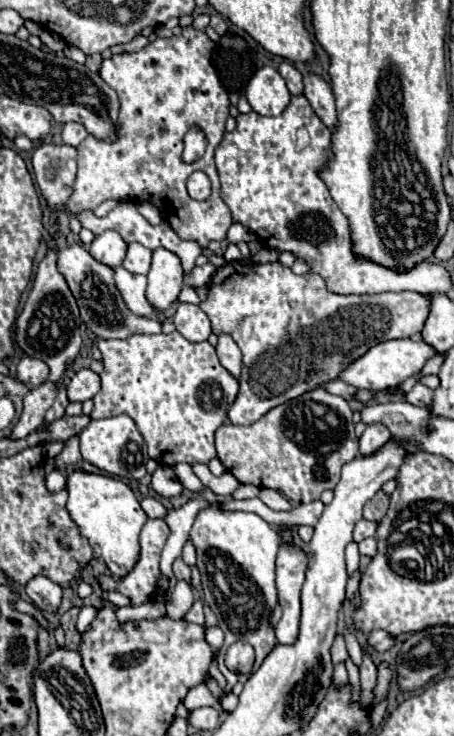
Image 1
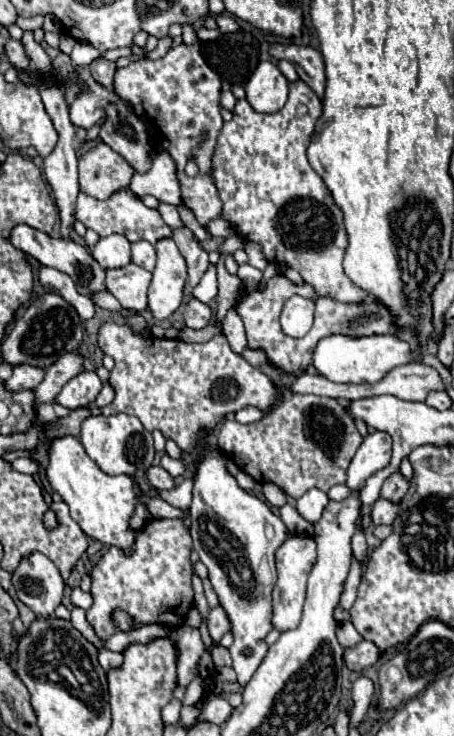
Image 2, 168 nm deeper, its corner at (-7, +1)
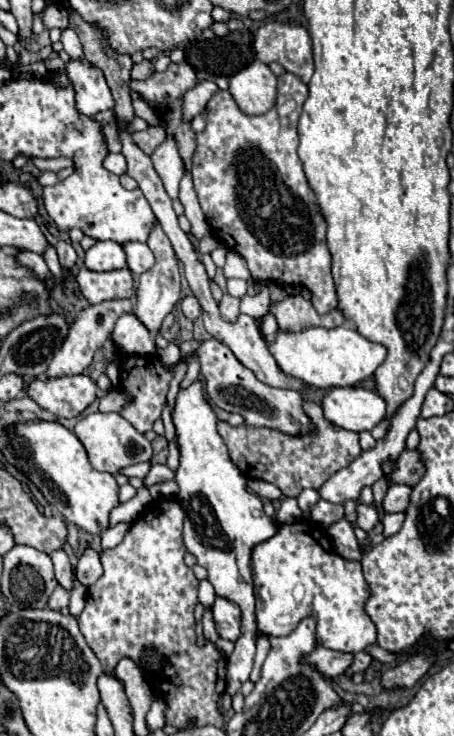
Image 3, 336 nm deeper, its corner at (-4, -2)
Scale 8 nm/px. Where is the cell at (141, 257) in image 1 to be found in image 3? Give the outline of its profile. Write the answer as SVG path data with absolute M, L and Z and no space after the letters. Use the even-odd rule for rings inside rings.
M126 243L124 253L126 253L128 269L134 275L142 275L154 263L154 255L152 255L152 251L150 251L150 247L146 243Z

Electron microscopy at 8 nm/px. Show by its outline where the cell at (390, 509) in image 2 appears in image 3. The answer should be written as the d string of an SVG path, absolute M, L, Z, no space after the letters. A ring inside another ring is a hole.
M392 483L386 491L386 497L384 497L384 503L382 503L382 509L388 511L388 513L398 513L398 511L404 511L410 503L410 493L412 493L412 487L410 485L404 485L404 483Z

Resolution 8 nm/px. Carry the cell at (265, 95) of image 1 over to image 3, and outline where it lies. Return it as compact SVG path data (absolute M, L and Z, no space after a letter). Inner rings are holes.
M252 61L230 79L230 95L238 109L246 115L262 115L272 109L276 99L276 75L266 63Z

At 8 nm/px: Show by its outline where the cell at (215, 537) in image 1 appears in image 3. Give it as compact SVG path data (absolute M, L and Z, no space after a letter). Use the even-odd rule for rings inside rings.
M200 381L188 387L180 387L176 403L172 407L172 421L180 445L180 465L174 481L178 483L178 501L186 511L184 519L184 543L186 549L208 571L208 581L216 589L216 595L226 597L242 609L242 637L236 641L234 653L228 657L226 693L236 695L254 665L256 653L256 617L254 617L254 587L250 571L252 547L276 533L276 523L266 517L258 495L246 487L246 477L232 463L222 437L216 431L216 413L206 399Z

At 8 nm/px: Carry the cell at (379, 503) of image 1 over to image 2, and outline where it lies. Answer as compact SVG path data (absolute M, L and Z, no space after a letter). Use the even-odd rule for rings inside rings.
M395 474L395 476L389 476L385 482L383 482L383 488L381 488L381 498L393 502L393 504L399 504L401 498L405 496L409 488L409 482L401 476L401 474Z

